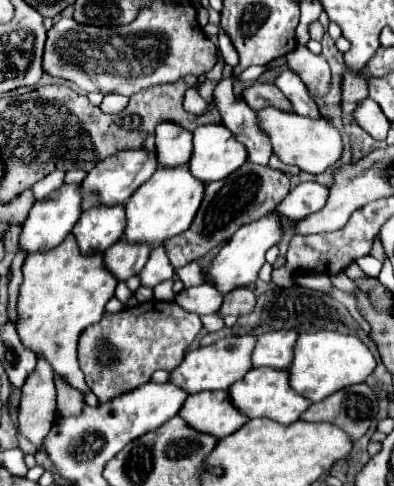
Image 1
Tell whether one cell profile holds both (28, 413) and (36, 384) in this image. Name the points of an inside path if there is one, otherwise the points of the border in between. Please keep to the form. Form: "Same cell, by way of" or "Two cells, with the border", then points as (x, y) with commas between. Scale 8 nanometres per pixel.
Same cell, by way of (35, 399)

